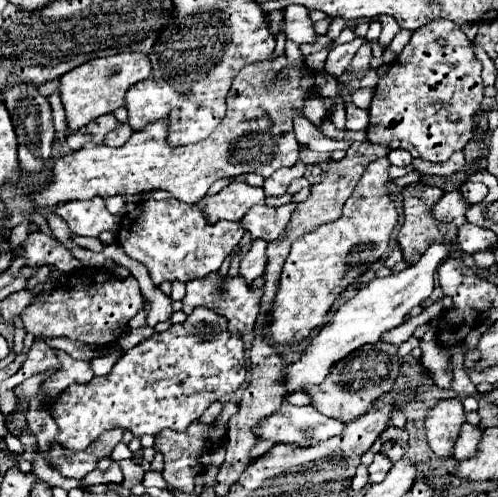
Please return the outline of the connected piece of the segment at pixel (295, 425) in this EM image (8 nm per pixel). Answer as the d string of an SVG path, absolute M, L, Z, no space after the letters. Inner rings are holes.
M284 401L276 413L272 413L266 419L262 419L254 427L254 435L258 439L270 439L276 445L284 443L284 445L292 445L292 447L310 447L310 445L316 445L316 443L326 441L330 437L336 437L342 431L344 431L344 421L322 415L314 405L296 407L296 405L290 405L288 401Z

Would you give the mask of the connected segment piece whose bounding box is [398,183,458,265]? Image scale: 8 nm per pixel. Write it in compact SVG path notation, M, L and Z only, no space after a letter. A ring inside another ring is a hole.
M424 183L408 185L404 189L404 225L400 227L398 243L402 247L404 261L408 265L414 265L432 243L446 243L446 241L454 241L456 239L456 233L458 233L456 225L450 225L450 223L444 223L444 221L434 221L434 217L432 217L432 207L436 205L436 201L440 197L442 197L440 189L428 187Z

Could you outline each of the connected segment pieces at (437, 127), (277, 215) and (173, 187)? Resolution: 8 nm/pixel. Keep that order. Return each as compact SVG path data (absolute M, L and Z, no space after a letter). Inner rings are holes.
M448 19L430 21L422 29L416 29L410 43L402 49L402 53L394 59L388 71L378 79L376 93L370 105L370 127L368 141L370 143L392 143L392 141L410 141L422 159L432 163L446 161L452 153L462 151L464 145L474 135L474 115L478 105L482 103L482 63L474 57L474 43L462 33L461 27ZM438 39L446 39L446 45L440 45ZM456 111L460 115L458 123L452 123L448 115Z
M296 203L268 207L268 205L254 205L242 219L242 225L252 233L252 237L260 237L264 241L274 241L290 221Z
M286 55L274 59L274 61L262 61L254 65L246 65L234 79L232 89L226 99L226 117L222 123L212 131L210 137L184 147L168 147L166 133L168 125L166 121L150 123L144 131L136 131L122 147L108 147L108 145L96 145L88 143L78 151L70 151L62 157L58 157L52 163L52 181L44 187L32 193L32 199L38 209L50 209L66 201L76 199L92 199L92 197L112 197L112 195L134 195L134 193L146 193L154 189L170 191L178 201L182 203L198 203L202 197L206 197L210 185L222 177L238 177L244 173L258 173L264 179L270 177L280 167L292 167L298 161L298 141L294 137L292 129L292 109L302 111L302 105L306 101L308 91L300 89L302 77L298 75L298 69L290 69L286 65Z

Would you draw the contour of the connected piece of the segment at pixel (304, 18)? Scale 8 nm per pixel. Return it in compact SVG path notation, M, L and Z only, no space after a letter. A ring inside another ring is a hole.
M293 4L284 11L284 35L286 39L302 45L302 43L314 43L318 33L314 31L314 25L308 17L308 9L303 5Z

